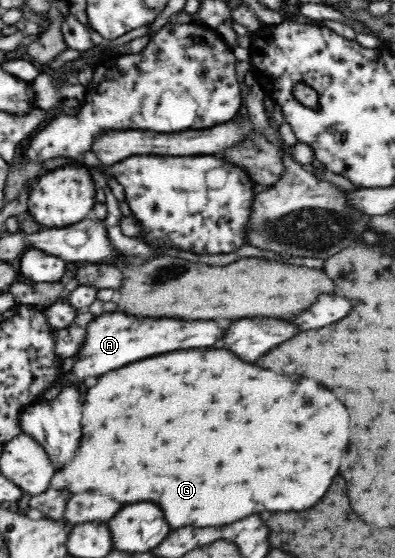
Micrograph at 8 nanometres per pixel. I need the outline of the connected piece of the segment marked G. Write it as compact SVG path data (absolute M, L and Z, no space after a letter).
M188 349L188 351L172 351L166 355L150 357L112 373L100 377L100 381L88 389L84 397L84 439L78 456L62 471L56 471L50 487L69 489L73 493L84 493L88 489L100 489L112 493L120 503L138 503L138 501L156 501L170 527L216 527L240 521L248 515L262 511L304 511L314 507L330 489L334 477L340 473L340 465L344 455L348 453L350 443L350 419L346 407L340 399L320 385L314 379L300 379L294 375L280 375L270 369L264 369L254 363L242 361L232 351L216 351L216 349Z

